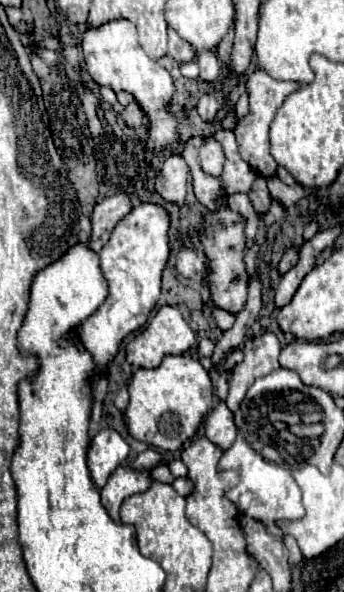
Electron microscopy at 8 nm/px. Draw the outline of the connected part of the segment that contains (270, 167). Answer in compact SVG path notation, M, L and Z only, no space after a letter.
M256 70L250 74L248 78L248 84L246 84L246 90L248 90L248 96L250 96L250 112L248 116L240 118L238 122L238 128L234 130L236 134L236 142L238 142L238 152L242 156L244 162L250 164L252 170L260 172L260 176L264 178L272 178L276 174L276 160L272 158L270 154L270 142L268 142L268 128L270 128L270 122L272 118L276 116L280 104L284 104L284 100L296 92L300 86L296 82L282 82L282 80L274 80L268 72L264 70Z

